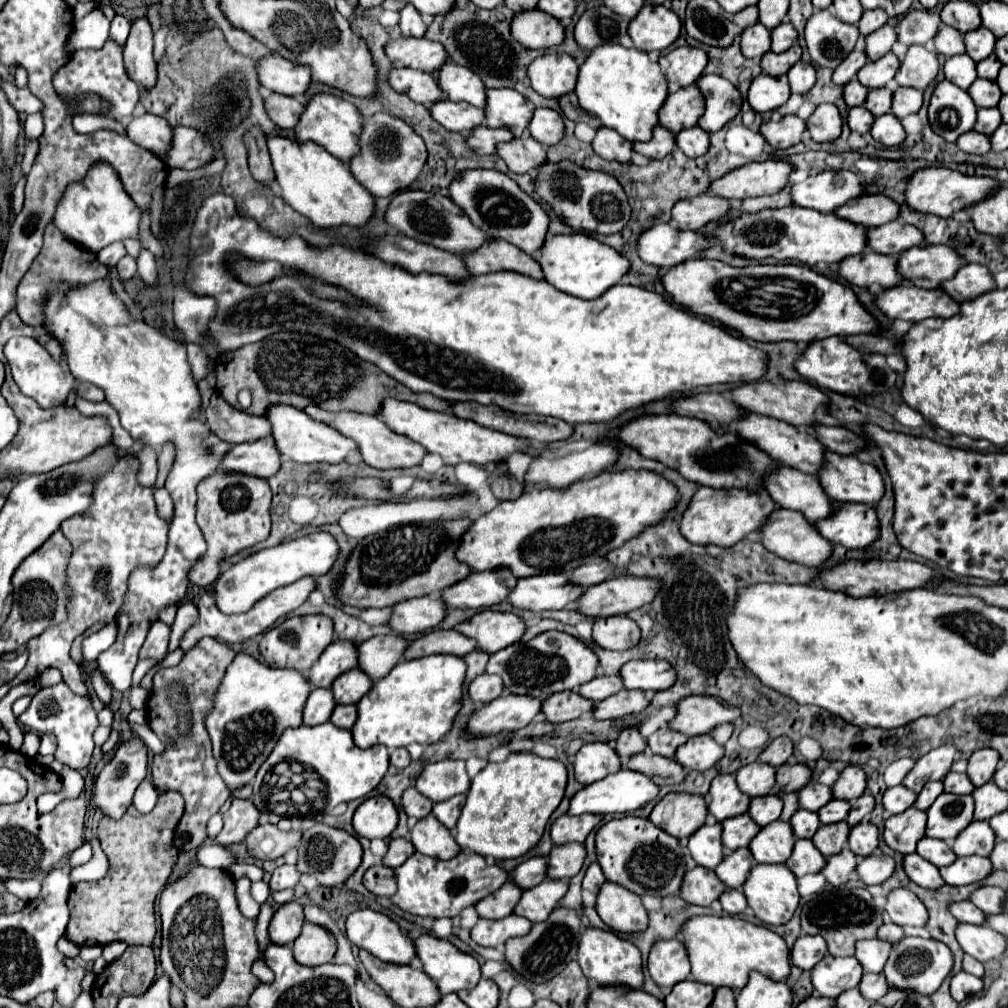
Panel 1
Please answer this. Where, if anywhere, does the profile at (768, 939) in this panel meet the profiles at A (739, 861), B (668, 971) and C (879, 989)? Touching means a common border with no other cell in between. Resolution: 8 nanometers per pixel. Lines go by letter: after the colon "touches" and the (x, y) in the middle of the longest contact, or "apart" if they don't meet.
A: apart
B: touches (686, 954)
C: apart

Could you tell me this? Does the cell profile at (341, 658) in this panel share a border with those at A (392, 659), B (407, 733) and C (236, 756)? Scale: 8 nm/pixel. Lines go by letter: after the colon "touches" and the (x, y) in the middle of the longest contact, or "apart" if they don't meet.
A: touches (356, 657)
B: apart
C: touches (308, 681)

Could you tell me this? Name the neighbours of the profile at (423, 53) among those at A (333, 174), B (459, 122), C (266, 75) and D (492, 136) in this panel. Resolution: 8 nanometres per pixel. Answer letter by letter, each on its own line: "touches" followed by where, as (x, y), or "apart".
A: apart
B: apart
C: apart
D: apart

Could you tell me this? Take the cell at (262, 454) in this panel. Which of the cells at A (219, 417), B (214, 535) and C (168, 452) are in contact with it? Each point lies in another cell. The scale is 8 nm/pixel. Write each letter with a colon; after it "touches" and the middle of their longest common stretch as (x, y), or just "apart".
A: touches (250, 441)
B: touches (242, 474)
C: apart

